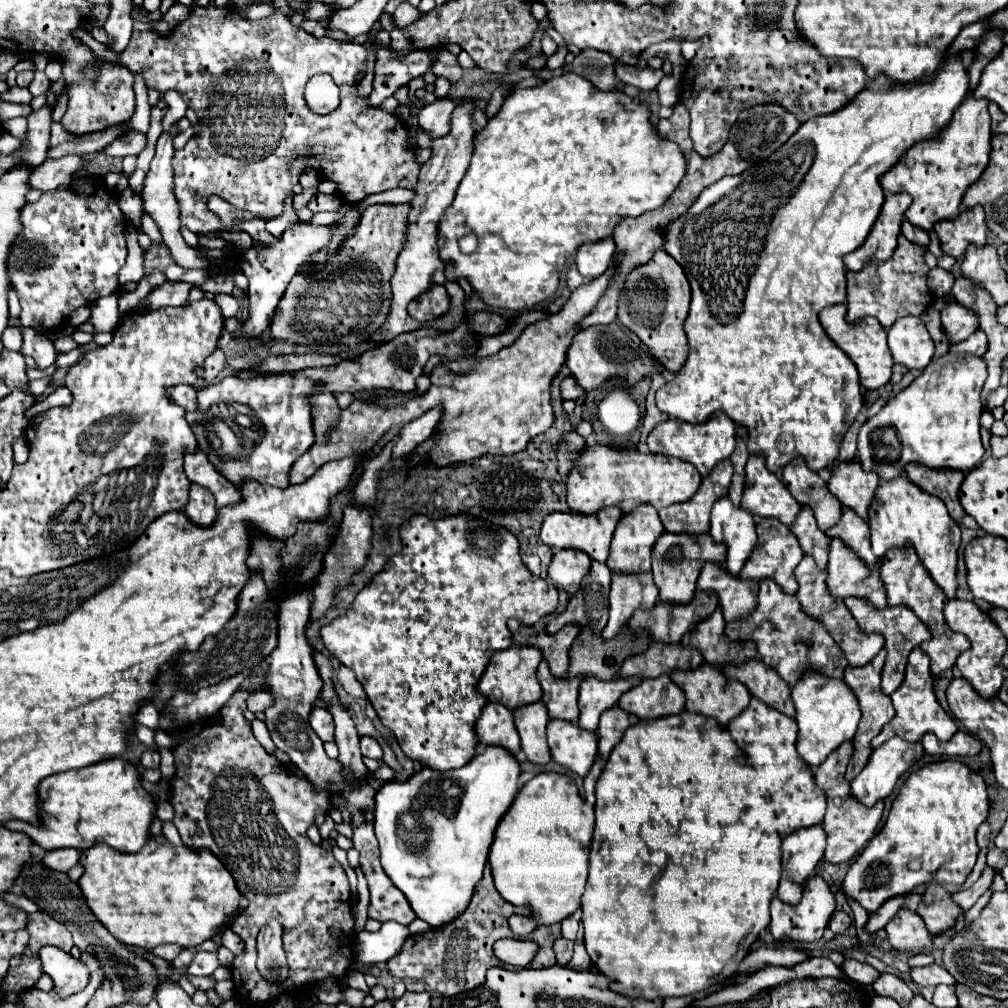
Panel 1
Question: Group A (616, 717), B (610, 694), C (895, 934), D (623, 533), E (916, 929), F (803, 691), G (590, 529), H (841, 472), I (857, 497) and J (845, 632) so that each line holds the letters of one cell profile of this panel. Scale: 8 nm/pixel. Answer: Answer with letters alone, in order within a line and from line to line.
A
B
C E
D
F
G
H I
J

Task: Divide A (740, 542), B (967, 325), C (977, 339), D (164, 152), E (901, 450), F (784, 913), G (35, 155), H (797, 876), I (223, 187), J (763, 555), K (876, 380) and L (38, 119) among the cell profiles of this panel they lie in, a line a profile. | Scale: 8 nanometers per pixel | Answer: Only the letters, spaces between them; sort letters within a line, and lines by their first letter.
A
B
C
D
E
F
G L
H
I
J
K

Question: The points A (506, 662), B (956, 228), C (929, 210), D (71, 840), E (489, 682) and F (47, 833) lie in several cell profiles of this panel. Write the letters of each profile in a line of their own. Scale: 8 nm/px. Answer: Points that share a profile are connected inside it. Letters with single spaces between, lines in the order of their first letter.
A E
B
C
D F

